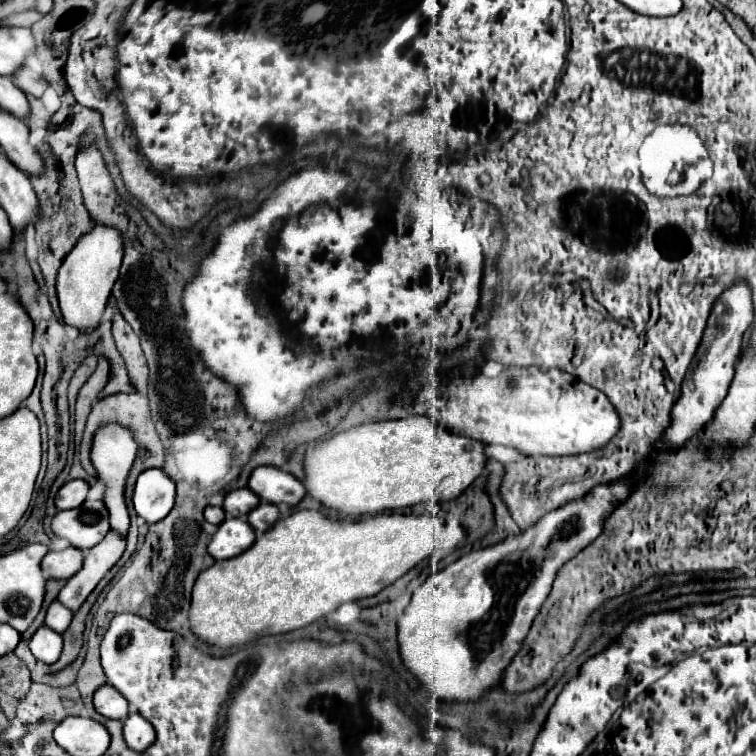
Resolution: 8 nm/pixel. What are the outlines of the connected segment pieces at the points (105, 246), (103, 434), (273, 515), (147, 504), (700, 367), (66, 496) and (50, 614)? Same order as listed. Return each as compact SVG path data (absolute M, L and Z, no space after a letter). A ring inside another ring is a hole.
M97 225L87 235L81 237L81 241L63 261L57 275L57 297L65 325L81 333L87 333L99 325L111 289L119 277L121 259L123 259L123 239L119 237L117 229Z
M107 423L95 431L91 453L89 453L91 463L97 471L97 479L101 481L101 485L105 489L103 503L107 505L107 511L109 511L111 529L115 529L121 535L127 535L127 529L129 529L129 513L127 513L127 503L125 503L125 483L127 483L129 471L133 467L137 449L139 449L137 441L127 427L123 427L119 423Z
M261 501L257 505L257 509L251 509L251 513L247 515L247 521L253 529L257 531L267 531L279 517L279 509L273 505L273 503L267 503L267 501Z
M163 469L143 471L135 485L133 505L137 515L147 523L161 521L175 505L175 483Z
M737 279L721 293L721 297L717 297L715 305L711 307L701 345L681 383L679 401L675 401L671 411L671 429L667 429L665 445L659 445L659 449L683 449L687 441L691 441L691 437L697 437L713 419L711 415L727 397L727 389L735 375L735 363L741 353L743 333L751 327L753 317L755 313L751 301L751 285L745 279Z
M83 479L67 481L55 497L55 507L57 509L75 509L85 501L87 491L89 491L89 483L85 483Z
M53 601L47 609L47 617L45 617L45 625L51 627L53 631L57 633L63 633L69 623L71 623L71 617L73 617L73 611L69 611L65 605L61 605L59 601Z

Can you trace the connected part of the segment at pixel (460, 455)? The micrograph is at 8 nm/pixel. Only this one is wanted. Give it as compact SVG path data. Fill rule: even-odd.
M409 415L397 421L379 421L365 423L353 429L341 431L321 443L315 443L305 451L305 485L307 493L321 505L339 511L345 517L375 515L385 509L403 509L417 503L431 501L451 501L467 489L485 467L485 445L467 437L457 437L447 433L441 427L435 427L433 421L425 415Z

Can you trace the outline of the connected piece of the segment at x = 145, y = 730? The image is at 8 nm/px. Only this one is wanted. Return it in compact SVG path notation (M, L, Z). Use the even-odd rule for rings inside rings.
M137 711L129 713L129 717L125 719L125 727L123 727L127 745L131 745L133 751L143 753L151 745L151 729L153 727L141 713L137 713Z

